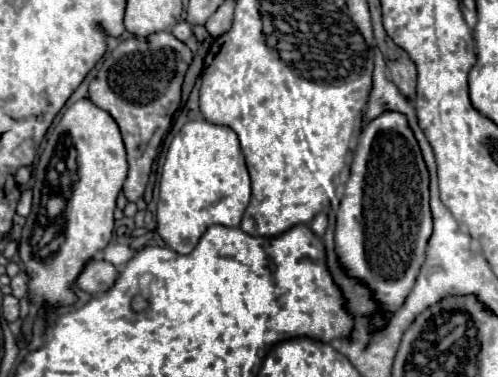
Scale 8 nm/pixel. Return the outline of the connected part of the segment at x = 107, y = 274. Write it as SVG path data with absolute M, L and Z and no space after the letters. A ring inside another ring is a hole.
M91 259L75 285L91 295L101 295L101 291L109 291L109 287L113 287L113 279L117 279L117 275L119 275L117 267L111 265L109 261Z

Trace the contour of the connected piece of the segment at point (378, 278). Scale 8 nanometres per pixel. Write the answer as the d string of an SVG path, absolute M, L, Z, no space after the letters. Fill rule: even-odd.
M383 113L359 133L357 149L351 161L351 175L341 197L339 211L341 213L337 213L335 243L341 263L353 277L363 279L375 291L375 297L383 303L385 311L397 311L409 295L417 271L425 261L425 245L433 229L429 211L429 173L413 131L407 127L405 115Z

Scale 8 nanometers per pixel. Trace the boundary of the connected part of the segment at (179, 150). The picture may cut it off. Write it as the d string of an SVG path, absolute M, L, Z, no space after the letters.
M189 121L175 135L161 173L155 231L177 253L187 255L211 225L239 227L251 199L251 181L237 135L209 121Z

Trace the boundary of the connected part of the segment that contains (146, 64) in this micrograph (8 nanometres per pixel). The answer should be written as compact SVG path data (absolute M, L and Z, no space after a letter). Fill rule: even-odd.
M159 31L149 37L131 37L109 53L97 77L89 85L89 99L107 111L121 129L129 161L129 175L125 179L123 193L129 201L137 201L145 193L151 165L157 157L163 137L171 127L173 113L179 109L183 77L191 61L193 51L169 31ZM153 133L155 147L149 147Z

